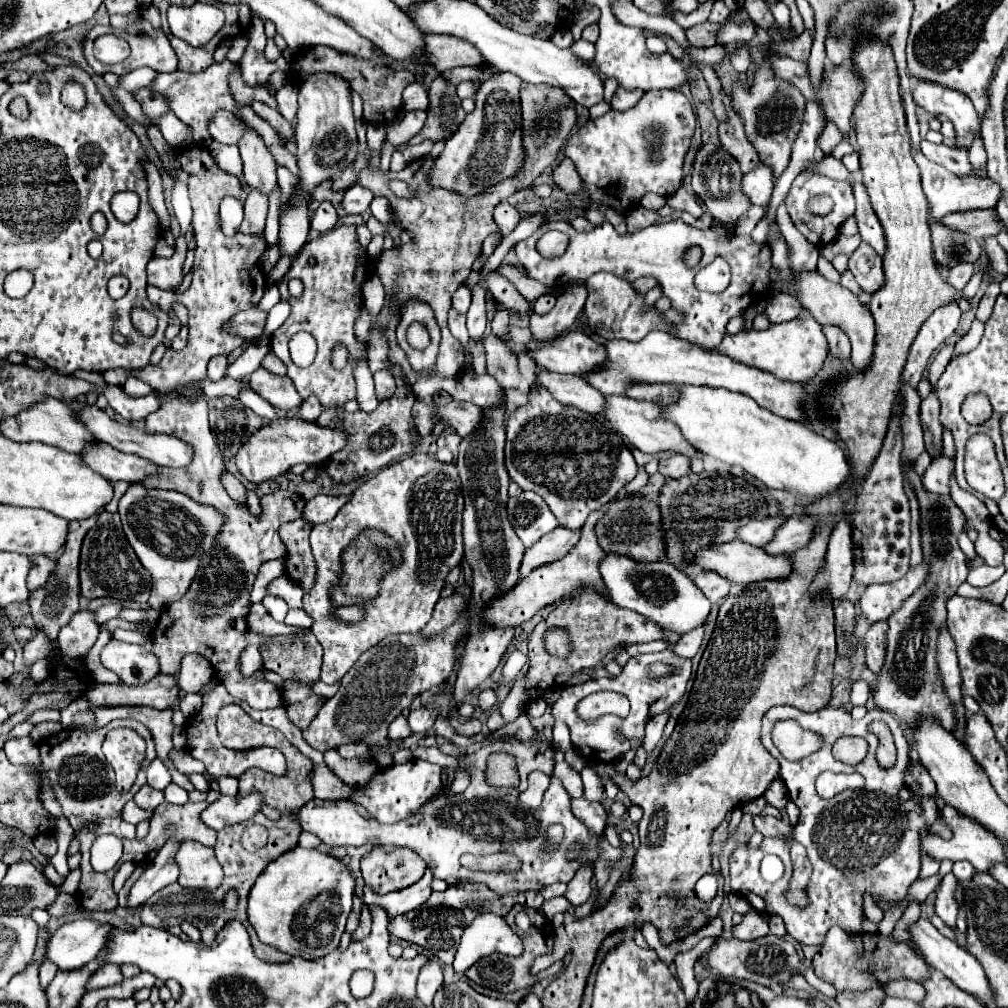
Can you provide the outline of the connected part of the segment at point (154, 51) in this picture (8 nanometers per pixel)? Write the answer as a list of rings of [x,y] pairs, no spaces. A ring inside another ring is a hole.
[[[143,21],[143,25],[145,27],[135,27],[133,31],[121,31],[125,41],[131,45],[131,55],[127,59],[127,67],[111,67],[111,71],[119,77],[141,65],[147,65],[159,73],[171,73],[177,69],[177,57],[167,35],[161,29],[153,29],[147,21]]]

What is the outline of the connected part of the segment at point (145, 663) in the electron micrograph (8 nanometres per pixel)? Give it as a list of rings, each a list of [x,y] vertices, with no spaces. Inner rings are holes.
[[[111,637],[111,641],[103,647],[101,663],[129,685],[145,683],[159,673],[159,661],[153,653],[135,643],[125,643],[115,637]]]

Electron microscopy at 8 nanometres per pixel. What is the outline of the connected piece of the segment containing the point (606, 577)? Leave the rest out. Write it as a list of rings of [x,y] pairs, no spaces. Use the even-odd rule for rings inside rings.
[[[607,555],[599,571],[609,591],[611,603],[645,615],[647,619],[655,621],[665,631],[685,635],[701,627],[709,615],[711,603],[707,601],[707,597],[695,587],[695,583],[685,573],[677,571],[669,561],[637,563],[629,557]]]

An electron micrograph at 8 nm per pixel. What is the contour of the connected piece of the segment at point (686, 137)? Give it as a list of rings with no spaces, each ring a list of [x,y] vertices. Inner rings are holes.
[[[679,89],[647,91],[627,113],[607,111],[587,121],[587,125],[565,143],[565,155],[575,163],[587,189],[587,193],[571,195],[571,205],[585,207],[587,199],[591,199],[627,209],[635,205],[643,193],[673,195],[681,187],[683,159],[691,145],[695,125],[697,117],[691,101]]]

